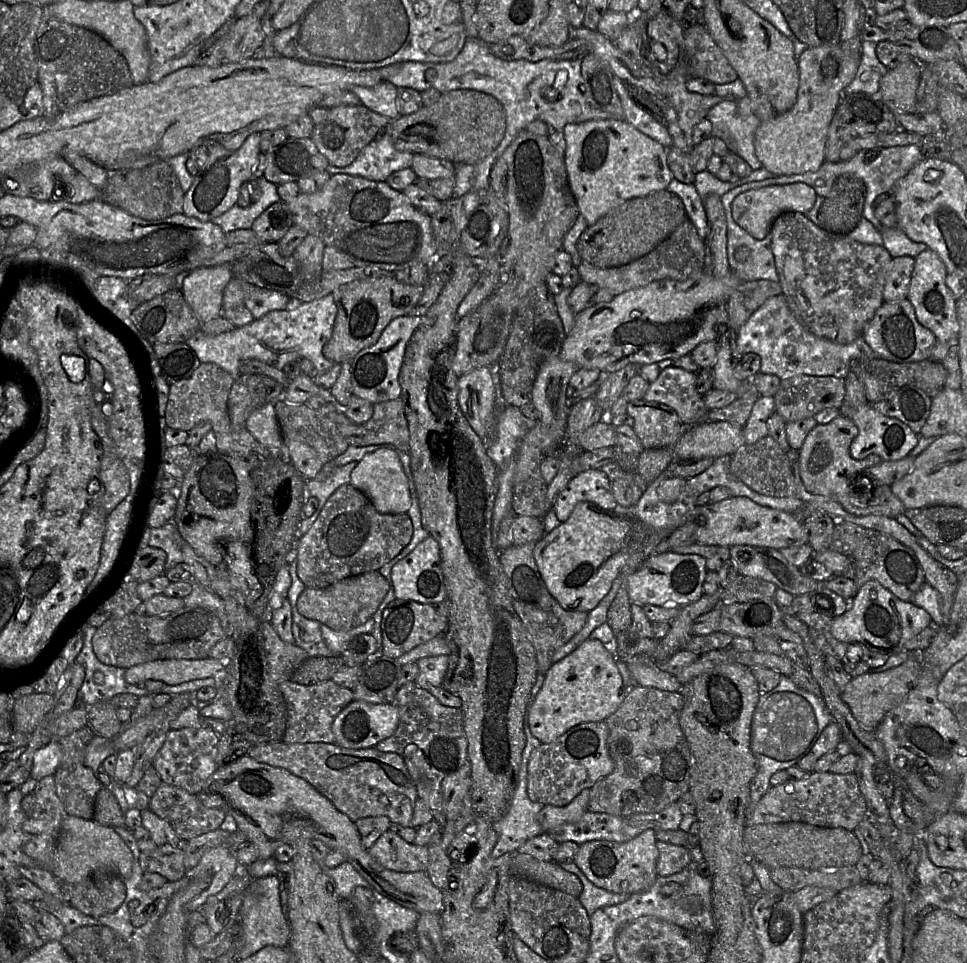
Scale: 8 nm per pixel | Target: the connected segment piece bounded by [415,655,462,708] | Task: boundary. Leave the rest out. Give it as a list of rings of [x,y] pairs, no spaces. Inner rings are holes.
[[[448,656],[425,657],[418,660],[417,664],[419,675],[415,683],[430,692],[444,706],[461,708],[461,699],[443,687],[443,680],[448,668]]]

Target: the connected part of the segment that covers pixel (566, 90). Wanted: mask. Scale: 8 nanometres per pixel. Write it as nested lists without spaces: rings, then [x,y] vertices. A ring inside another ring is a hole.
[[[467,37],[464,46],[457,57],[445,63],[400,62],[380,68],[380,76],[383,81],[391,82],[395,87],[408,87],[418,92],[430,88],[437,89],[442,94],[459,89],[472,89],[494,96],[504,107],[507,115],[507,127],[502,143],[488,155],[482,162],[476,165],[456,163],[455,168],[455,197],[471,191],[486,191],[489,189],[490,173],[495,162],[504,153],[516,136],[534,120],[545,122],[551,130],[563,131],[567,124],[578,124],[590,120],[609,119],[609,115],[592,107],[585,99],[581,91],[581,59],[552,60],[542,59],[532,62],[524,59],[503,60],[496,57],[490,50],[488,43],[478,37]],[[545,90],[554,93],[554,100],[548,100],[543,95]]]

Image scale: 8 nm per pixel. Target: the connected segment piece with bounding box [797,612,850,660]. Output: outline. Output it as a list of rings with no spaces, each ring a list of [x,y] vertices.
[[[816,612],[799,613],[797,618],[807,625],[811,640],[824,656],[830,655],[842,660],[847,655],[850,644],[838,641],[831,633],[834,618]]]

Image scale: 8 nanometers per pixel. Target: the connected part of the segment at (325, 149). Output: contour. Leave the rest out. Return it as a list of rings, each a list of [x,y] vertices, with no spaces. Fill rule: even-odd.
[[[362,104],[357,106],[340,105],[331,108],[328,117],[323,122],[314,125],[310,138],[330,165],[346,167],[358,157],[365,146],[383,132],[390,122],[388,117],[371,111]]]

